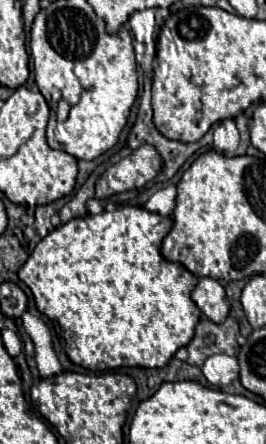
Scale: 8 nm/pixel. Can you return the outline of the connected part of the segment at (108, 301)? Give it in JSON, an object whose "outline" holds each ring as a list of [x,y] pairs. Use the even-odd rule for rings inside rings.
{"outline":[[[118,206],[114,210],[104,210],[102,214],[86,214],[80,218],[72,218],[70,222],[54,228],[46,238],[42,238],[38,242],[38,246],[34,248],[34,252],[30,254],[30,258],[26,260],[26,264],[18,270],[20,280],[30,288],[30,292],[34,294],[36,300],[36,308],[48,318],[52,320],[52,324],[58,328],[60,338],[64,340],[64,352],[68,354],[68,358],[78,364],[84,366],[88,370],[110,370],[110,368],[130,368],[130,366],[142,366],[142,368],[162,368],[168,364],[168,360],[174,356],[174,352],[182,346],[186,346],[192,336],[194,336],[194,328],[200,320],[200,310],[198,306],[192,302],[190,294],[194,290],[194,286],[198,284],[198,278],[188,272],[182,264],[174,264],[168,262],[162,254],[160,254],[160,246],[164,236],[170,232],[172,228],[172,218],[168,216],[160,216],[154,212],[148,212],[146,208],[140,206]]]}

